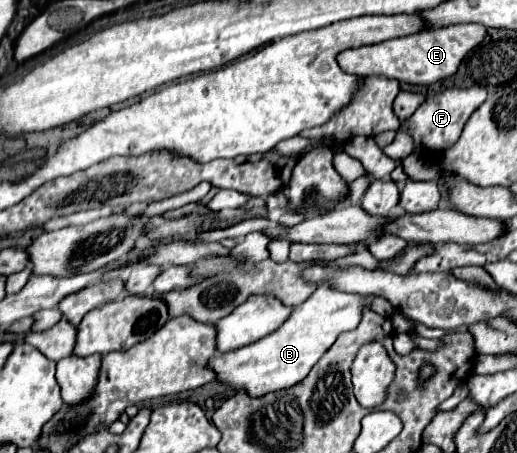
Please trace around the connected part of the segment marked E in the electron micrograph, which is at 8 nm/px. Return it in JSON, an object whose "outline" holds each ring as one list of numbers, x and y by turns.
{"outline":[[476,23,450,25,444,29,418,31,412,35,388,39,388,41,382,41,376,45,348,49,348,51,342,51,336,59,338,59,338,65,342,67,342,71,346,71,350,75,360,75,360,77,380,75,386,79,396,79,400,83,432,85,436,81,452,77,458,71,464,57,484,41,486,33,488,33,488,29,484,25,476,25]]}

